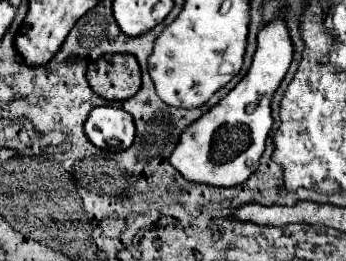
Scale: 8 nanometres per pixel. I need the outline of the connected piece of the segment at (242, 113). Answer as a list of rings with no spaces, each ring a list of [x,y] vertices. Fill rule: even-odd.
[[[281,17],[267,23],[257,37],[257,51],[247,75],[205,115],[193,121],[179,137],[169,163],[191,183],[233,187],[243,183],[259,165],[271,131],[271,99],[293,59],[293,45]]]

